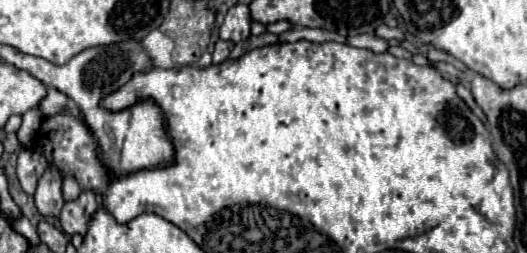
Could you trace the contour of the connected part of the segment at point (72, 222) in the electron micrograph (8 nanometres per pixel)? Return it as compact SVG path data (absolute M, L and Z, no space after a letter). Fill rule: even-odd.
M86 190L82 192L76 200L68 200L60 212L60 224L62 224L62 230L66 234L80 234L84 236L86 230L88 230L88 220L90 216L94 214L94 210L98 208L98 202L96 202L96 196L94 192Z

